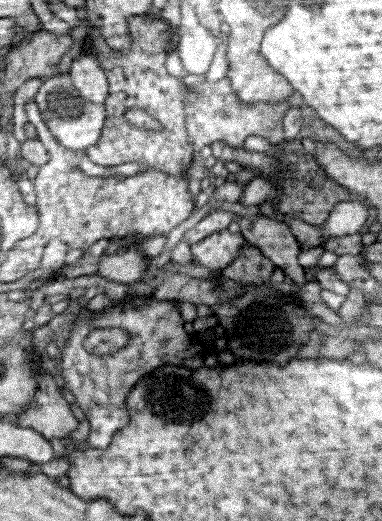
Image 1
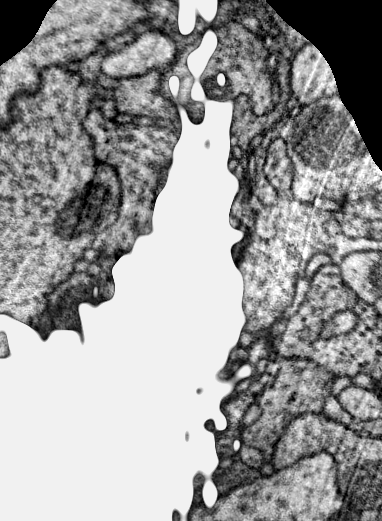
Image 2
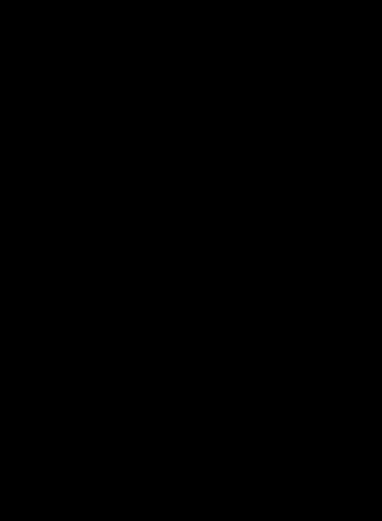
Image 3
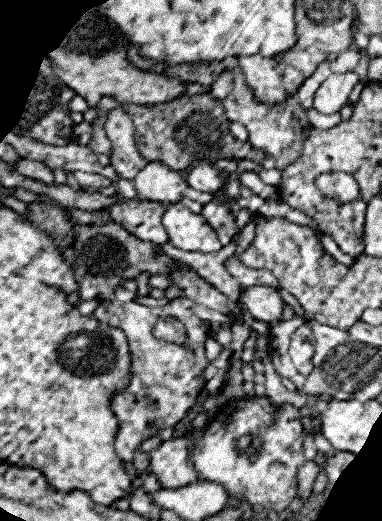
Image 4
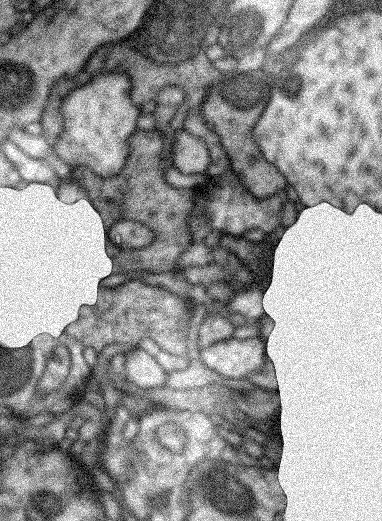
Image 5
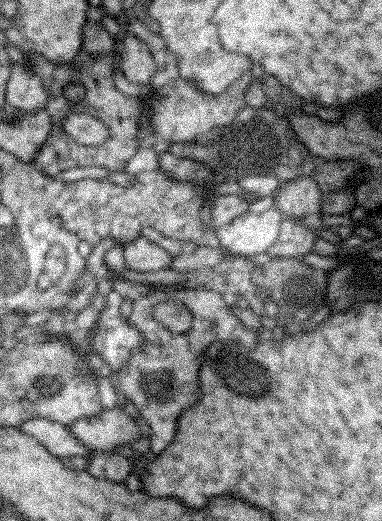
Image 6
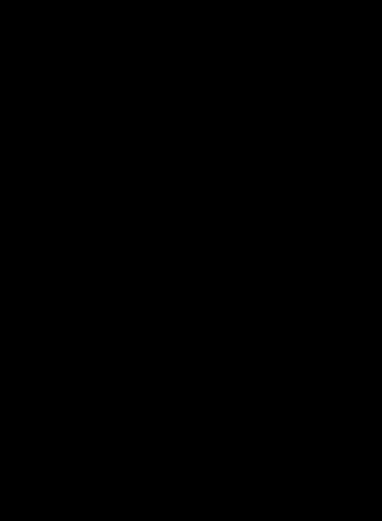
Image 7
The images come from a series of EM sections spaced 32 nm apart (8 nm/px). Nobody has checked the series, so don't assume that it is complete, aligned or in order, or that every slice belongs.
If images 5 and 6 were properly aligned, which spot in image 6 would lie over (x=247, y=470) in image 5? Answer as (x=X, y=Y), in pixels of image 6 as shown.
(x=259, y=345)

